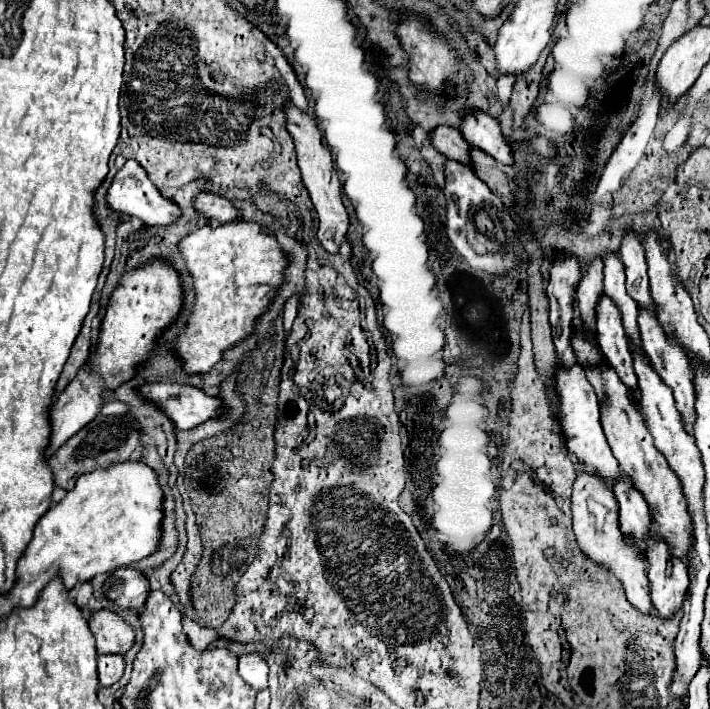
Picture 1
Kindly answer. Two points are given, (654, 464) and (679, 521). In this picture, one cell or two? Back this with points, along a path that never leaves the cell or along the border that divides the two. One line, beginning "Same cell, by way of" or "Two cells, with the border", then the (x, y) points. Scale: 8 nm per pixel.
Same cell, by way of (666, 516)

